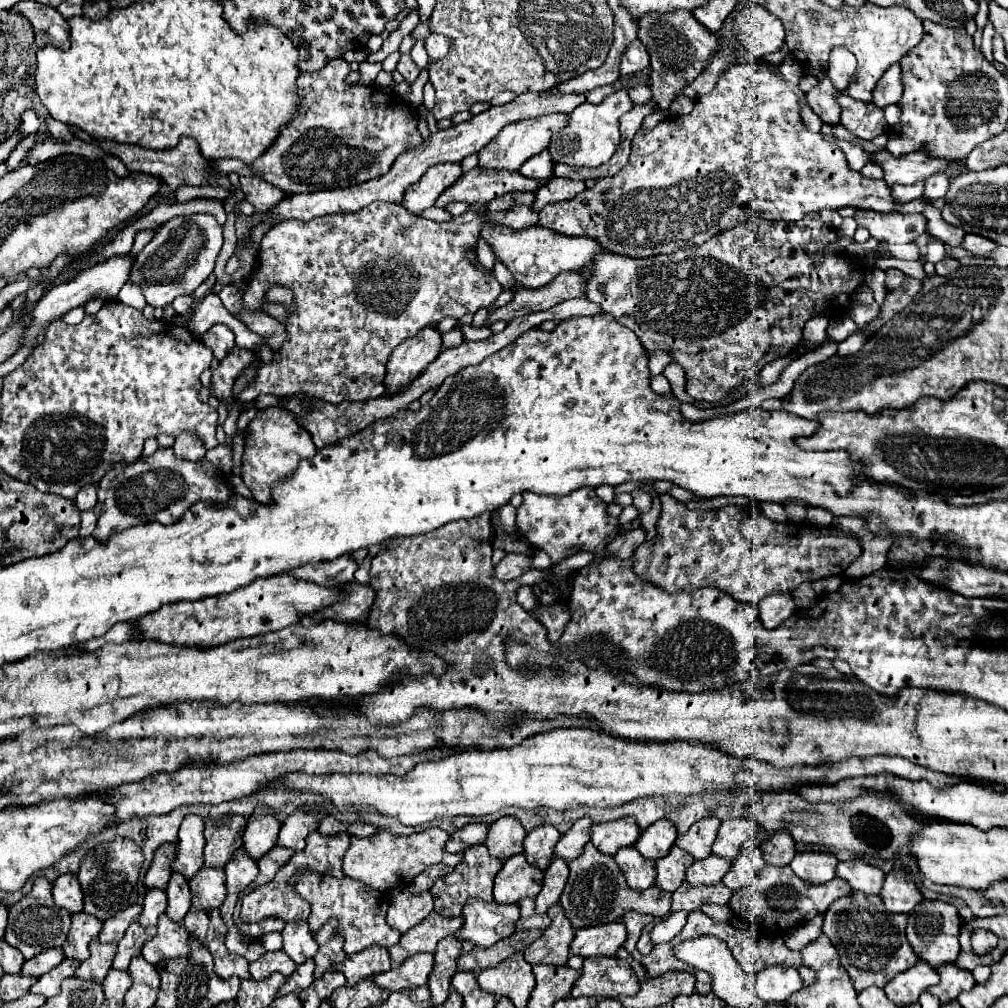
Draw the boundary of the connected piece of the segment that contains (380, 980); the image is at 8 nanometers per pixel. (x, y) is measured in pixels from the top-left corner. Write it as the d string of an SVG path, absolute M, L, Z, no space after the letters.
M419 953L419 955L409 957L405 963L393 967L391 971L375 975L373 981L391 993L403 991L403 989L413 989L413 987L427 983L431 969L433 969L433 955Z

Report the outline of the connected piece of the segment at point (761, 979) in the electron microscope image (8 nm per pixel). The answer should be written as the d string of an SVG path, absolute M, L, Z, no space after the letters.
M767 967L755 977L757 997L763 1001L785 1001L791 993L805 987L801 975L793 967Z

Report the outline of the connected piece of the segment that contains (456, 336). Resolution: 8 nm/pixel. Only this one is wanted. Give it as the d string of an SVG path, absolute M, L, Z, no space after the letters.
M453 327L449 333L443 335L443 349L449 349L449 347L457 347L463 343L463 335L457 327Z

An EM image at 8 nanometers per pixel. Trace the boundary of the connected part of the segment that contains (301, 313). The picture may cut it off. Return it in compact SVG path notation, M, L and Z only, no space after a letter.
M371 203L357 213L337 213L311 221L289 219L277 223L261 241L259 263L249 275L241 305L249 311L261 311L263 303L269 302L265 299L269 289L280 285L293 291L295 307L289 309L289 319L285 323L287 339L273 355L271 363L261 365L261 377L257 363L253 381L241 393L233 393L237 377L243 369L251 363L255 365L257 361L253 351L239 347L233 347L211 375L211 391L227 405L229 413L223 423L227 445L231 447L231 437L237 431L237 417L243 405L253 401L257 395L283 397L293 393L309 393L329 403L381 397L385 393L385 365L399 343L417 335L429 323L439 323L445 317L459 319L465 313L475 313L479 307L491 307L501 293L501 285L493 275L487 275L481 267L475 267L467 259L469 251L477 251L479 235L477 217L473 211L479 209L485 211L485 207L469 207L463 215L437 223L421 219L395 203Z

